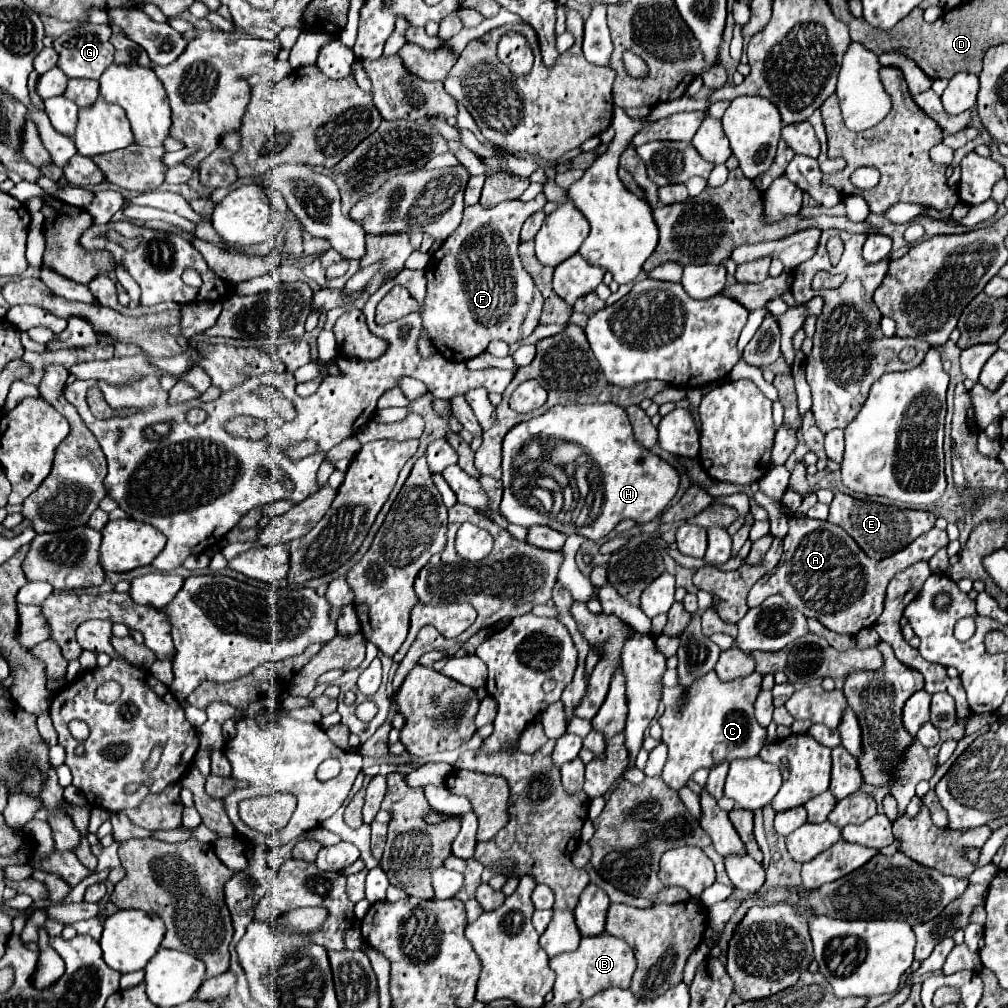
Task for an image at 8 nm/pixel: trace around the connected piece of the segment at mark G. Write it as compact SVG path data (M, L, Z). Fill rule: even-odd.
M81 24L79 28L61 34L55 38L53 48L59 54L57 66L69 76L69 78L91 78L99 80L99 76L107 70L107 66L113 64L113 46L109 42L111 26L109 24Z

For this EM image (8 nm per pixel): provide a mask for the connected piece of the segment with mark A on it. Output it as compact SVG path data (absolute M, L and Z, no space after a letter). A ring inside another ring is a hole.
M789 516L789 532L783 538L783 558L769 578L763 576L755 582L747 604L759 606L767 596L781 594L801 614L817 618L829 630L857 634L861 628L873 626L883 612L883 598L887 596L891 578L919 560L929 560L939 548L947 546L947 542L945 530L931 528L901 552L875 560L869 558L843 528L807 516Z

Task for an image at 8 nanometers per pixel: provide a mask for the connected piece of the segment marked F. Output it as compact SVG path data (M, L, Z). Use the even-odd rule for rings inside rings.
M539 194L529 202L511 200L495 208L465 206L459 228L431 256L425 268L427 298L421 318L433 346L447 360L465 362L475 358L485 352L491 340L515 344L539 324L543 296L523 270L517 246L523 222L545 204L545 194Z

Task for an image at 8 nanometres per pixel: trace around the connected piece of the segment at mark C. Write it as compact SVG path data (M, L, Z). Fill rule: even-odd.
M711 670L703 678L697 678L687 690L683 690L683 686L663 688L661 700L665 704L665 712L659 718L659 724L663 726L661 740L669 746L667 764L663 768L663 780L669 788L681 790L683 786L687 786L691 774L699 768L715 768L723 762L733 762L737 758L753 758L759 754L759 750L767 742L767 730L759 726L759 722L755 722L755 714L753 714L755 698L761 692L761 678L763 678L761 674L753 672L735 682L721 682L717 674Z

